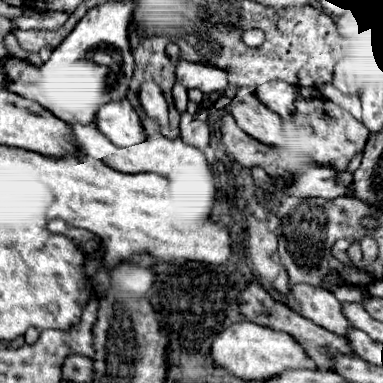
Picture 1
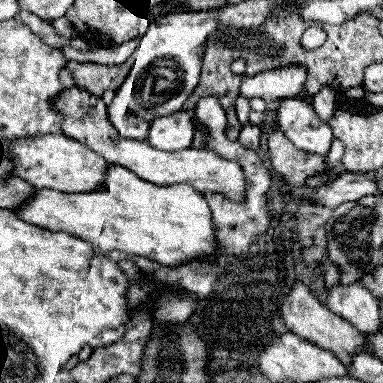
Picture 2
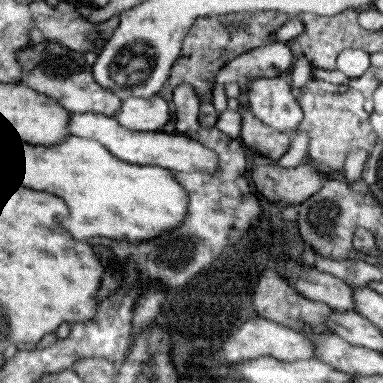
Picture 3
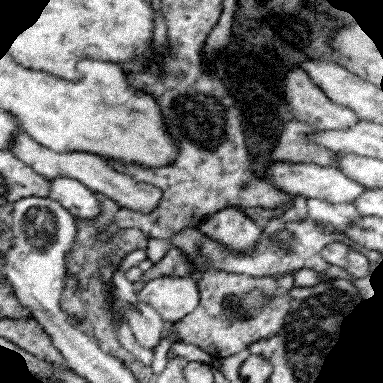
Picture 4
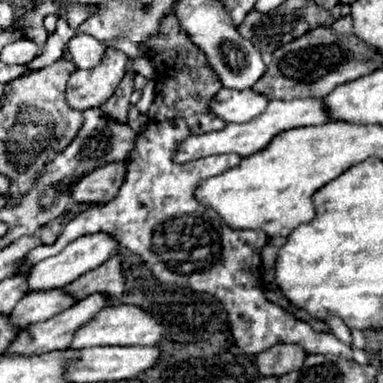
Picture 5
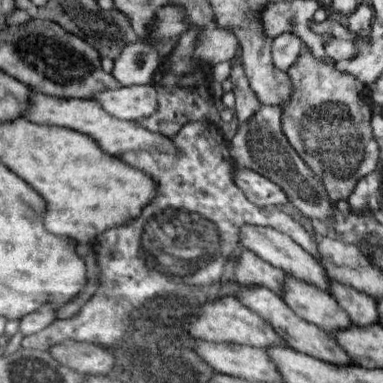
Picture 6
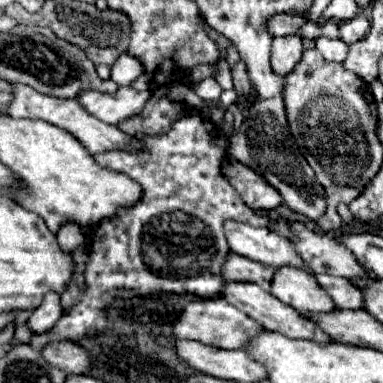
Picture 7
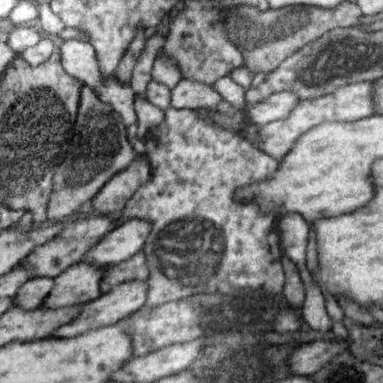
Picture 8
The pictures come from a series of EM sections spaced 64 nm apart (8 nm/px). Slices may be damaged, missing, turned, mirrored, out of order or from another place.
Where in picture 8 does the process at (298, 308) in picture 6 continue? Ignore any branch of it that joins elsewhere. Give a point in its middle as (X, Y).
(79, 284)

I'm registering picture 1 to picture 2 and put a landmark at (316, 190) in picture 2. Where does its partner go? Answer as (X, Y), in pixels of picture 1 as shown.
(265, 176)

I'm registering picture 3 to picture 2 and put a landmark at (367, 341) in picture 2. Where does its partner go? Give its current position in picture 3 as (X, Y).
(350, 329)

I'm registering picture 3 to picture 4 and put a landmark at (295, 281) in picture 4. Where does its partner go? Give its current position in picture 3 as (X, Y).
(357, 191)

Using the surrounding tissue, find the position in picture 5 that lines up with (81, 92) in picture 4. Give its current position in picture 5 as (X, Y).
(292, 192)

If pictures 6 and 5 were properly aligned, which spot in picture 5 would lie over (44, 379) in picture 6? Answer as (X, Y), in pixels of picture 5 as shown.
(321, 379)

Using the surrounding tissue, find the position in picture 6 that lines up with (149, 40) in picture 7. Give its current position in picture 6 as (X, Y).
(156, 40)

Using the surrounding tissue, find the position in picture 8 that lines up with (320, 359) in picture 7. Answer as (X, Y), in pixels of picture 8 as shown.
(45, 364)

